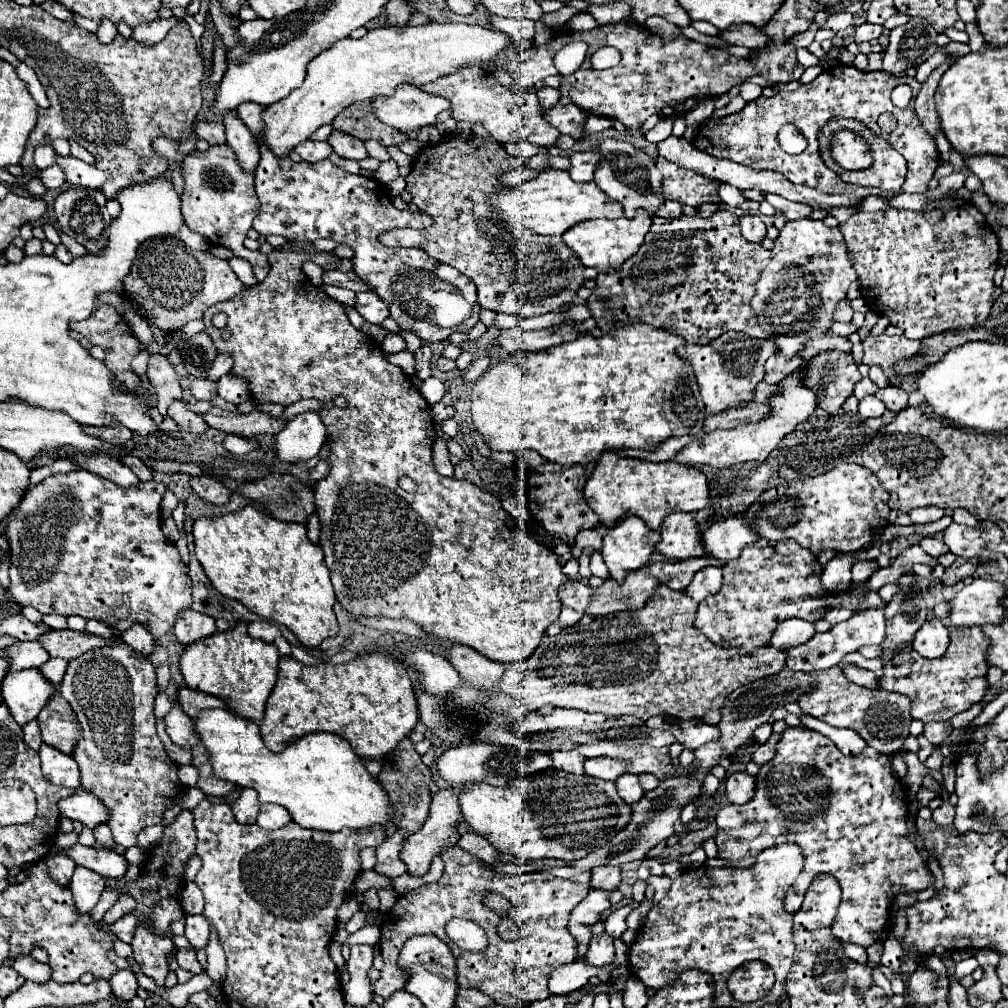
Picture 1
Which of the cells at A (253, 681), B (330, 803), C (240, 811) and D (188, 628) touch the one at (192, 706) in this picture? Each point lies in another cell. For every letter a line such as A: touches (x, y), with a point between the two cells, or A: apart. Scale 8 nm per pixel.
A: touches (206, 692)
B: touches (209, 708)
C: apart
D: apart

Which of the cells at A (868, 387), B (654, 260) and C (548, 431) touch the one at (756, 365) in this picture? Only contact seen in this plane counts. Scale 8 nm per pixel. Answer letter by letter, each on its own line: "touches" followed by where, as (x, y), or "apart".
A: apart
B: touches (726, 332)
C: touches (693, 376)

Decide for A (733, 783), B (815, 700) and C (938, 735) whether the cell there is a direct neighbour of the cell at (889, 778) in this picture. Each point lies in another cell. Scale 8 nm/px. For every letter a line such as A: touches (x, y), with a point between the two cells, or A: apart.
A: touches (752, 798)
B: touches (878, 750)
C: apart

